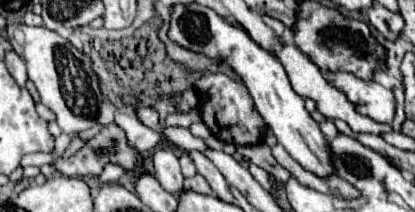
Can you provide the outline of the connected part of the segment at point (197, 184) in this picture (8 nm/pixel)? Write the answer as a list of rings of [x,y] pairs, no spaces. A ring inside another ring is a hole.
[[[196,173],[196,175],[190,177],[190,179],[186,179],[186,181],[184,181],[184,189],[192,189],[192,191],[198,191],[198,193],[206,193],[206,195],[212,193],[210,185],[206,183],[206,179],[204,179],[200,173]]]

